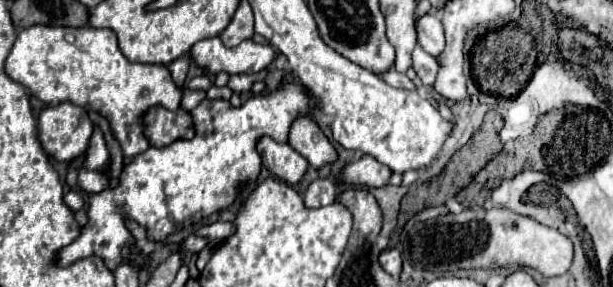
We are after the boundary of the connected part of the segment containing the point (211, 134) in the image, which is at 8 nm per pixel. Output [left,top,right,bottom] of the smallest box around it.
[60,83,310,271]

